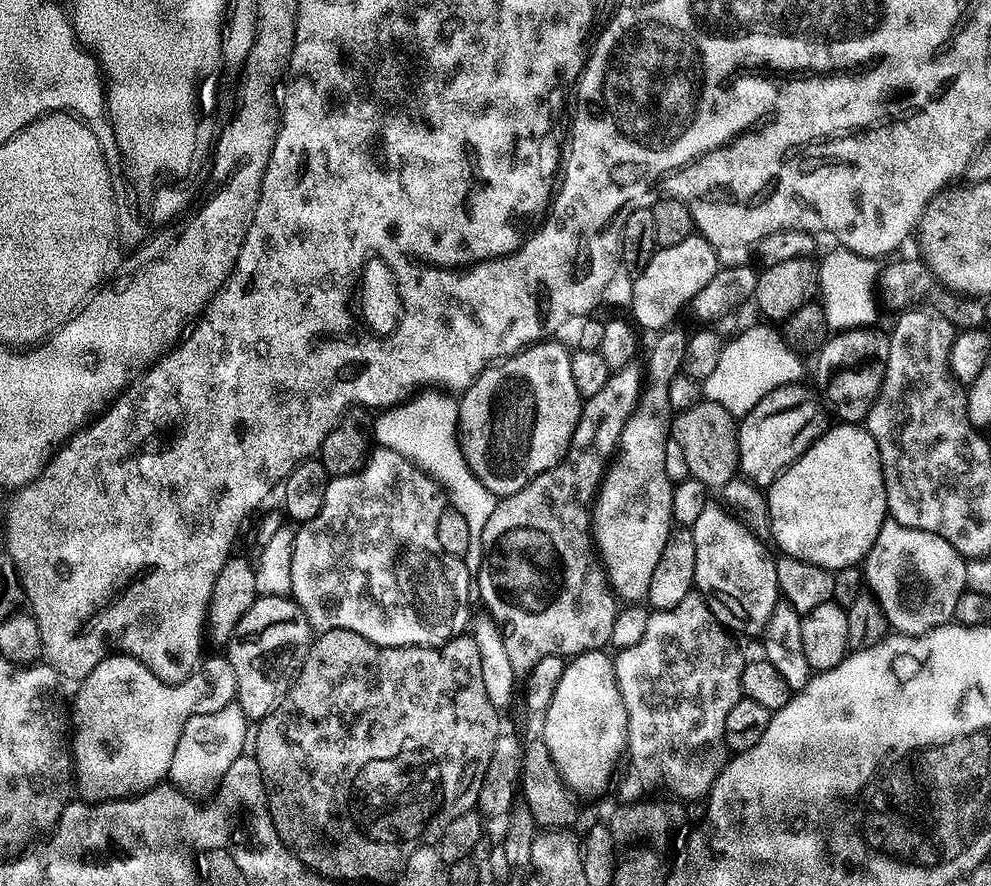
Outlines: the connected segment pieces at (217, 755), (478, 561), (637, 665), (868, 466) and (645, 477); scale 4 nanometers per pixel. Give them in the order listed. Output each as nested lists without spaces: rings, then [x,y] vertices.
[[[234,702],[227,704],[222,710],[214,710],[210,713],[197,712],[186,722],[182,730],[182,738],[178,738],[178,750],[174,750],[174,762],[170,762],[168,771],[171,783],[179,792],[191,798],[210,798],[220,787],[226,770],[230,770],[230,766],[234,766],[236,759],[244,755],[242,738],[246,738],[246,730],[249,727],[248,717],[242,714],[242,710]]]
[[[424,390],[419,394],[391,407],[383,409],[376,421],[371,421],[375,443],[381,448],[394,450],[394,454],[402,454],[402,458],[427,472],[431,480],[440,485],[447,503],[470,525],[470,546],[466,546],[466,554],[462,564],[472,574],[480,571],[482,566],[482,530],[486,530],[486,522],[490,514],[494,514],[497,496],[470,470],[466,458],[460,449],[458,429],[460,426],[460,405],[451,395],[440,390]]]
[[[692,591],[689,596],[682,598],[678,606],[670,610],[661,612],[653,611],[646,622],[646,634],[642,634],[639,642],[634,642],[634,646],[621,648],[615,653],[614,663],[616,666],[616,681],[618,690],[622,694],[622,702],[626,706],[628,715],[628,746],[626,749],[627,759],[632,759],[632,768],[636,771],[636,776],[640,779],[640,784],[645,788],[645,793],[656,794],[661,788],[661,793],[675,798],[680,802],[689,800],[704,800],[708,793],[712,791],[714,782],[724,765],[730,759],[730,753],[724,741],[724,731],[726,730],[726,714],[730,714],[730,709],[734,707],[734,702],[742,699],[742,672],[746,663],[746,655],[742,649],[736,645],[737,637],[728,628],[716,620],[716,615],[710,610],[708,601],[697,591]]]
[[[833,423],[766,489],[766,495],[773,525],[770,536],[776,539],[779,551],[833,570],[859,565],[870,546],[874,546],[878,530],[882,530],[884,521],[889,519],[878,442],[874,442],[867,427],[860,424]]]
[[[664,330],[655,337],[652,353],[646,364],[646,379],[640,389],[640,399],[632,409],[624,429],[620,435],[620,447],[616,449],[600,491],[590,508],[592,518],[592,539],[595,543],[600,563],[604,565],[604,573],[613,593],[624,602],[640,602],[647,597],[650,590],[650,578],[658,566],[658,558],[666,547],[666,538],[670,538],[674,527],[672,519],[672,490],[674,481],[666,474],[666,442],[670,438],[673,410],[670,406],[670,382],[681,375],[689,333]]]

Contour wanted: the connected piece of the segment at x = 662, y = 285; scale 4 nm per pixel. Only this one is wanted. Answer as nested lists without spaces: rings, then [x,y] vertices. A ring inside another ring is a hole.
[[[693,234],[690,238],[682,238],[678,246],[657,247],[656,253],[646,262],[644,268],[635,273],[636,281],[632,284],[632,316],[641,328],[649,328],[652,334],[667,329],[668,324],[680,311],[691,305],[693,298],[714,278],[718,271],[716,264],[717,249],[704,236]]]

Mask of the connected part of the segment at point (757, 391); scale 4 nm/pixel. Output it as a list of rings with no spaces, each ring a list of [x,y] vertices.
[[[775,327],[748,328],[737,334],[733,340],[729,339],[722,350],[722,358],[718,358],[718,367],[710,373],[710,378],[702,381],[702,392],[707,399],[713,400],[718,406],[730,410],[730,414],[737,418],[744,417],[766,394],[778,390],[787,384],[795,384],[801,379],[804,368],[800,365],[801,357],[793,352],[784,342],[784,337]]]

